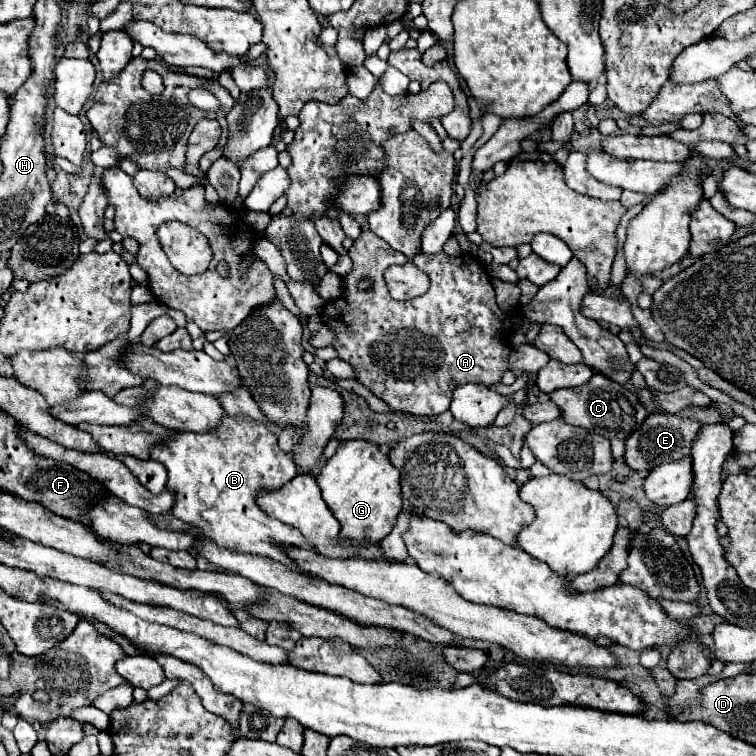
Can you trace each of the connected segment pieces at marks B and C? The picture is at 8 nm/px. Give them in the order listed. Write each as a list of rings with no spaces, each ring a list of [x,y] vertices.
[[[226,415],[226,421],[222,421],[222,429],[218,429],[218,433],[182,433],[182,431],[172,431],[172,433],[178,433],[174,441],[168,441],[166,445],[154,445],[150,453],[150,459],[160,461],[168,469],[166,489],[174,491],[176,495],[172,515],[198,527],[206,537],[214,539],[222,547],[262,555],[262,557],[280,561],[298,573],[304,573],[302,569],[296,567],[294,561],[290,561],[282,545],[272,545],[272,539],[276,539],[278,543],[288,543],[302,549],[312,549],[312,547],[306,543],[302,533],[298,533],[298,529],[290,529],[290,525],[284,525],[282,521],[266,517],[266,513],[256,505],[256,495],[262,487],[280,489],[296,475],[296,465],[288,455],[284,455],[278,449],[276,435],[264,423],[242,421],[242,417],[230,417],[230,415]]]
[[[594,373],[586,385],[556,389],[554,393],[550,393],[550,401],[554,401],[562,411],[562,421],[590,429],[592,433],[602,433],[602,437],[608,439],[626,439],[634,429],[638,429],[638,425],[642,425],[648,415],[648,411],[644,409],[644,405],[638,403],[638,397],[634,393],[630,393],[622,385],[616,385],[600,373]]]

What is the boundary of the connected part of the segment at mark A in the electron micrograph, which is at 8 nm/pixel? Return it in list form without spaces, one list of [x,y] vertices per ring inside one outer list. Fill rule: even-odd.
[[[364,231],[354,241],[348,255],[352,259],[352,271],[342,277],[344,291],[336,301],[328,301],[324,305],[320,319],[334,333],[332,347],[338,351],[338,359],[352,365],[356,379],[366,385],[378,399],[382,399],[392,411],[412,413],[420,417],[436,417],[448,411],[456,385],[480,383],[490,387],[500,383],[502,373],[508,369],[510,357],[510,347],[504,343],[508,313],[496,305],[496,299],[492,301],[492,279],[478,257],[470,253],[450,257],[444,251],[434,255],[416,253],[414,265],[428,273],[430,289],[422,297],[410,301],[394,301],[388,295],[388,287],[382,275],[386,267],[390,267],[392,263],[406,263],[408,257],[390,249],[372,231]],[[364,277],[372,279],[374,287],[370,291],[356,289],[358,281]]]

